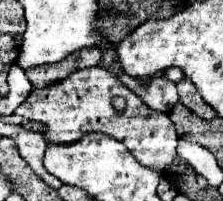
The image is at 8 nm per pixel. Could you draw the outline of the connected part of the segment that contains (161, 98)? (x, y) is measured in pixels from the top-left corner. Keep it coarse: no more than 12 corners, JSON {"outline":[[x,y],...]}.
{"outline":[[125,72],[119,80],[127,84],[153,110],[167,112],[177,102],[175,84],[153,78],[143,88]]}

